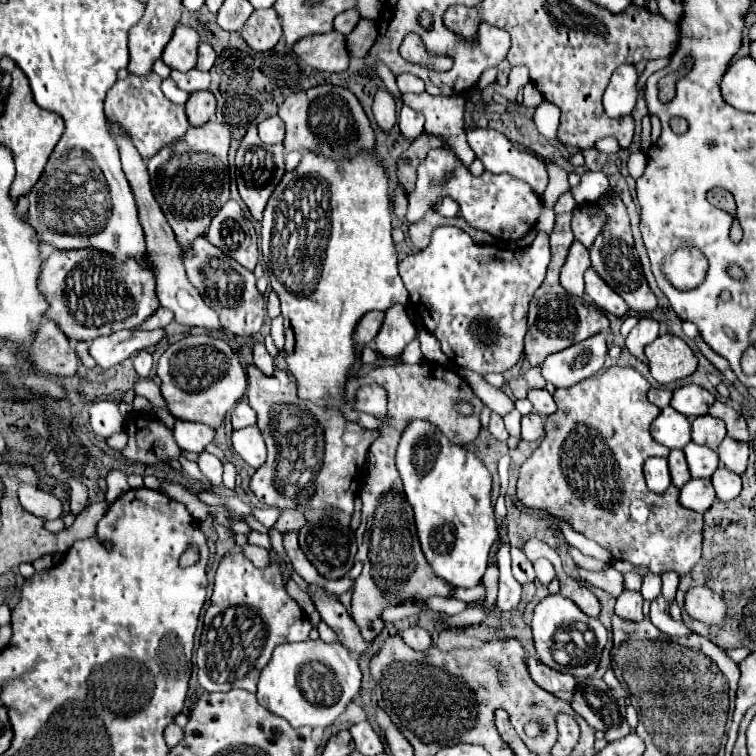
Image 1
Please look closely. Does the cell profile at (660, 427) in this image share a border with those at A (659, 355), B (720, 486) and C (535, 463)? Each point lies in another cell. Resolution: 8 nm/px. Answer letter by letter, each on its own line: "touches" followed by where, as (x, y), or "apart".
A: apart
B: apart
C: touches (653, 437)

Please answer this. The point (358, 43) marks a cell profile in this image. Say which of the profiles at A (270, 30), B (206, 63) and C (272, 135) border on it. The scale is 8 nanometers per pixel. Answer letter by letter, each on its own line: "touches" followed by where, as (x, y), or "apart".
A: apart
B: apart
C: apart

